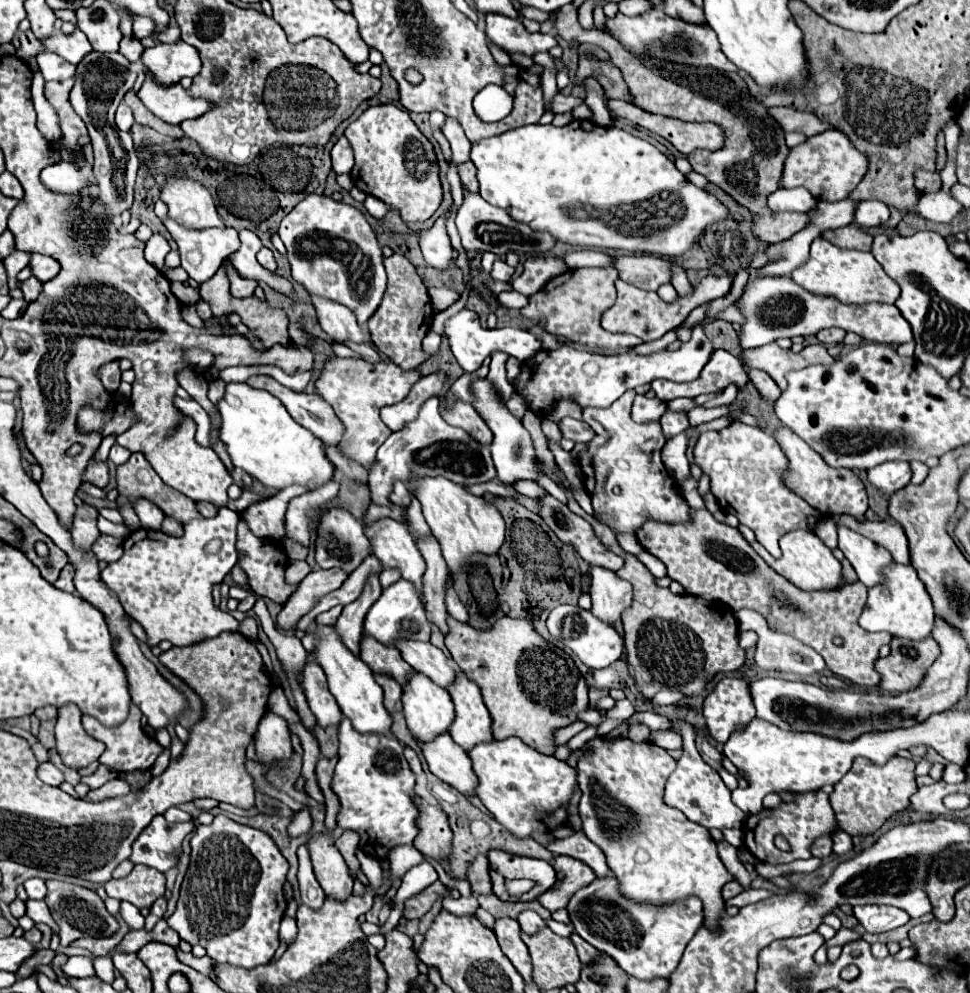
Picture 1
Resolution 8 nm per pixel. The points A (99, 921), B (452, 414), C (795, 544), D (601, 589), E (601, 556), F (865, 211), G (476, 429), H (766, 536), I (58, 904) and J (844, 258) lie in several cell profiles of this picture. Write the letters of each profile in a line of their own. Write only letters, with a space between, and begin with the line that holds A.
A I
B G
C
D
E
F
H
J

